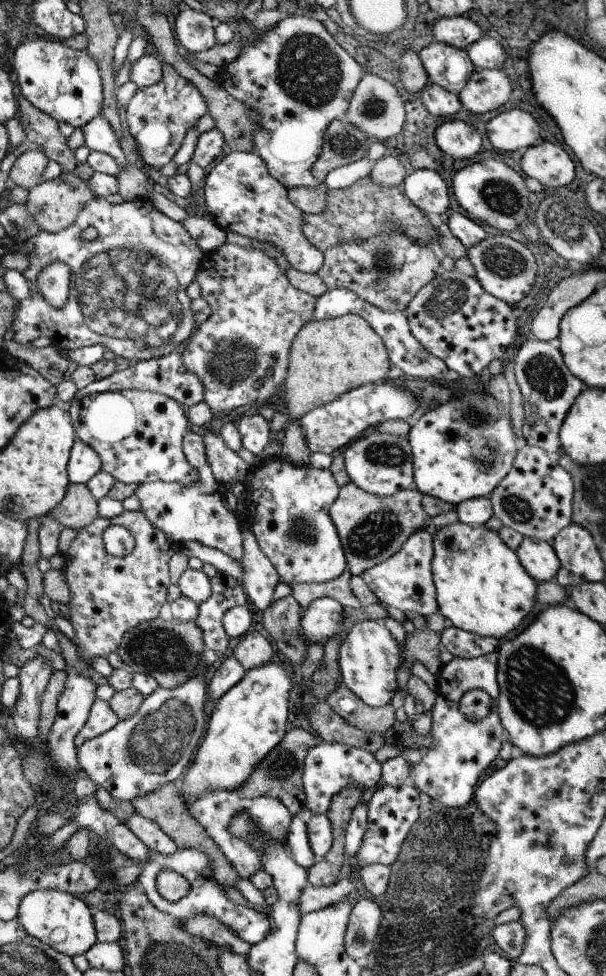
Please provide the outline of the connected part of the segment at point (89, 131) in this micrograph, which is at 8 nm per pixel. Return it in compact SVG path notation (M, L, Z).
M97 114L87 125L82 128L85 138L85 145L91 151L100 151L109 154L118 164L119 174L131 164L126 159L119 143L119 135L112 128L112 125L104 118L104 115Z

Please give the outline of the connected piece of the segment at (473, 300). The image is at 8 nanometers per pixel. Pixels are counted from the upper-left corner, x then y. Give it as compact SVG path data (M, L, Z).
M456 269L441 270L426 286L420 288L416 296L408 303L404 313L408 319L412 336L434 356L444 361L450 375L459 378L478 376L496 358L504 358L506 350L512 346L516 336L516 318L512 308L488 294L476 277L460 274Z

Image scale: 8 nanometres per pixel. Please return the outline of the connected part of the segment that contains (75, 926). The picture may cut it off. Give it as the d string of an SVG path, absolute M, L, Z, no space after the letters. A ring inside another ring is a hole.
M34 890L20 902L19 916L16 919L32 938L38 938L40 942L70 957L86 954L96 944L94 914L90 914L88 906L82 900L67 892Z

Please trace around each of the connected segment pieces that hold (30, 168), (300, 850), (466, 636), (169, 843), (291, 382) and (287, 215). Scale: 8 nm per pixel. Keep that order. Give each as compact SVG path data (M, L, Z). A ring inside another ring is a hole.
M39 150L24 152L16 158L9 177L24 190L32 190L44 182L44 170L50 159Z
M297 814L292 818L291 828L288 830L286 840L287 846L292 852L291 857L302 868L310 870L317 863L318 860L311 849L310 835L306 823Z
M451 624L442 632L441 644L443 650L448 650L453 657L462 659L496 653L499 648L496 638L466 632Z
M134 812L127 821L128 828L132 830L132 834L143 842L150 851L158 852L164 856L170 856L178 852L179 847L175 840L172 840L165 832L160 830L160 826L156 822L140 816L138 812Z
M355 314L307 322L299 330L290 350L290 368L282 386L288 404L288 420L338 400L342 394L365 384L388 379L390 358L384 341L367 319Z
M231 151L208 172L204 200L211 219L226 233L237 232L264 244L277 246L292 268L316 274L323 266L323 252L302 232L304 212L288 198L288 188L272 178L264 160L254 152Z

